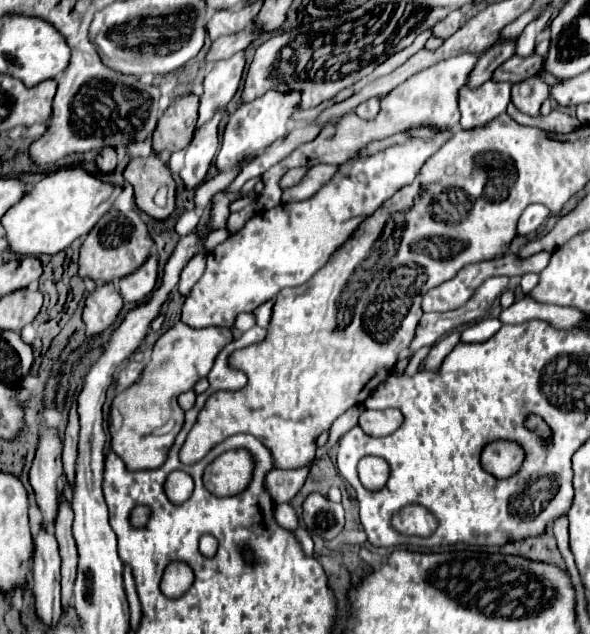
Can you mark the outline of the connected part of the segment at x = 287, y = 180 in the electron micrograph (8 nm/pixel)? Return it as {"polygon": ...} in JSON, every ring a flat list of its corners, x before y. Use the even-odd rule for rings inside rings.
{"polygon":[[299,167,288,170,280,180,282,190,296,185,307,173,308,167]]}

